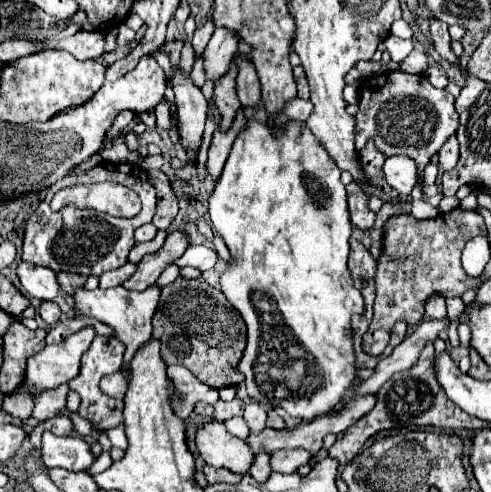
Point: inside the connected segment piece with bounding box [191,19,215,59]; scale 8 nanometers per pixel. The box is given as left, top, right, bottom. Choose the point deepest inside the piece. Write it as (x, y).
(202, 34)

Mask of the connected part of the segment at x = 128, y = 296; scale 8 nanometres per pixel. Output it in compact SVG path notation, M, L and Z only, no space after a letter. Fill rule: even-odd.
M79 287L77 293L75 293L75 307L81 311L81 315L95 317L95 319L111 325L115 329L115 335L125 345L123 371L129 369L129 361L133 359L137 349L151 339L151 319L153 319L153 313L157 309L157 301L159 301L159 287L149 287L149 289L141 291L141 293L129 291L125 287L95 289L95 291L87 291L87 289Z

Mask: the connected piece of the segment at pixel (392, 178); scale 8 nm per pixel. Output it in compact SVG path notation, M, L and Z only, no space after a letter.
M395 155L395 157L387 157L385 165L383 165L383 171L385 171L385 179L387 183L399 193L399 195L411 195L413 187L421 185L423 193L427 197L433 197L435 193L439 192L439 189L435 185L427 185L423 183L423 179L419 177L419 169L417 169L417 163L411 159L411 157L405 157L405 155Z

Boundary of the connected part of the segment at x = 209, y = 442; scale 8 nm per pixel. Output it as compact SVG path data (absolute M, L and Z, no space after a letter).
M211 419L203 427L197 427L195 445L201 459L211 467L225 467L243 475L249 471L253 459L249 445L233 437L219 419Z

